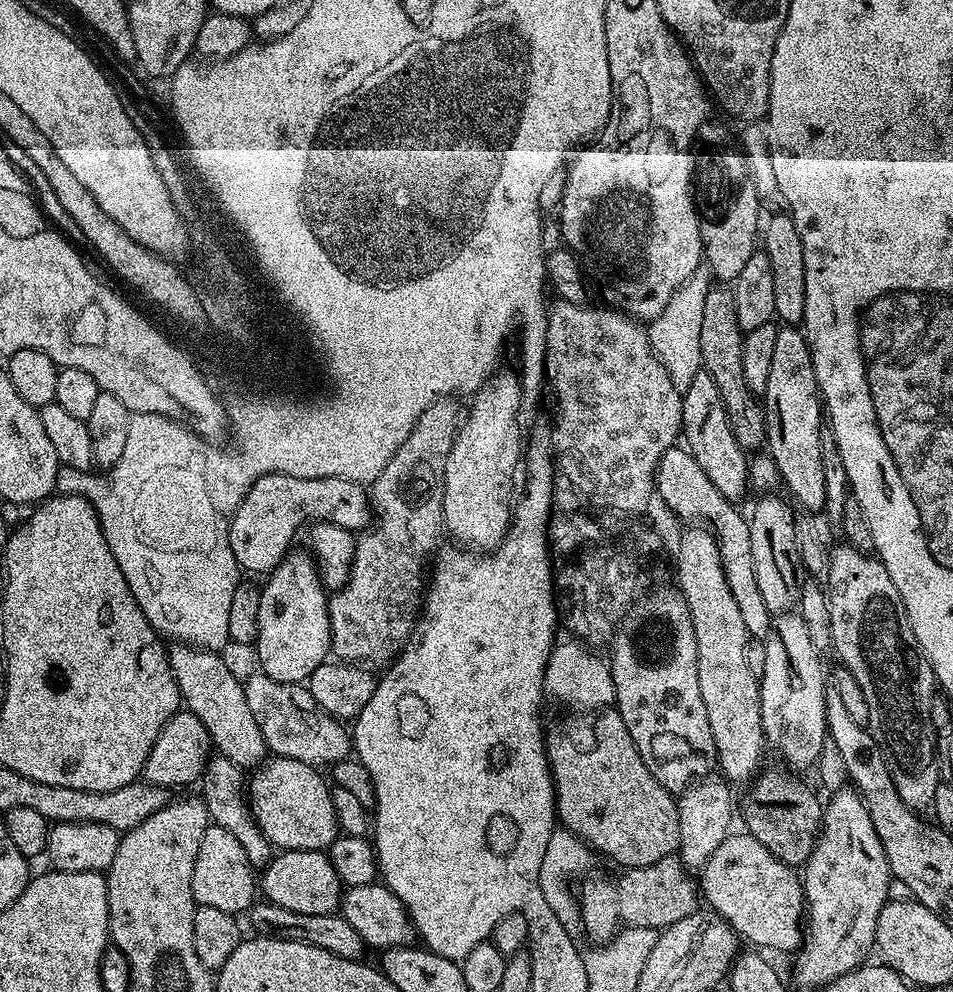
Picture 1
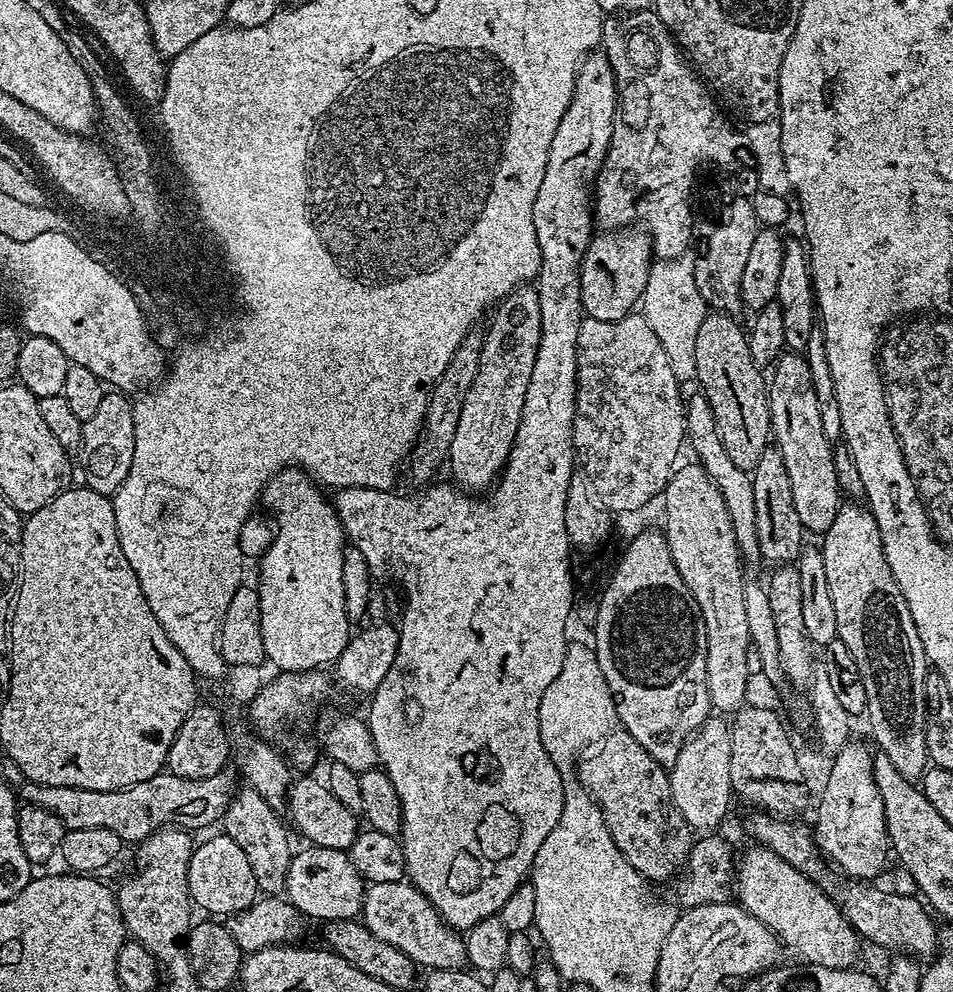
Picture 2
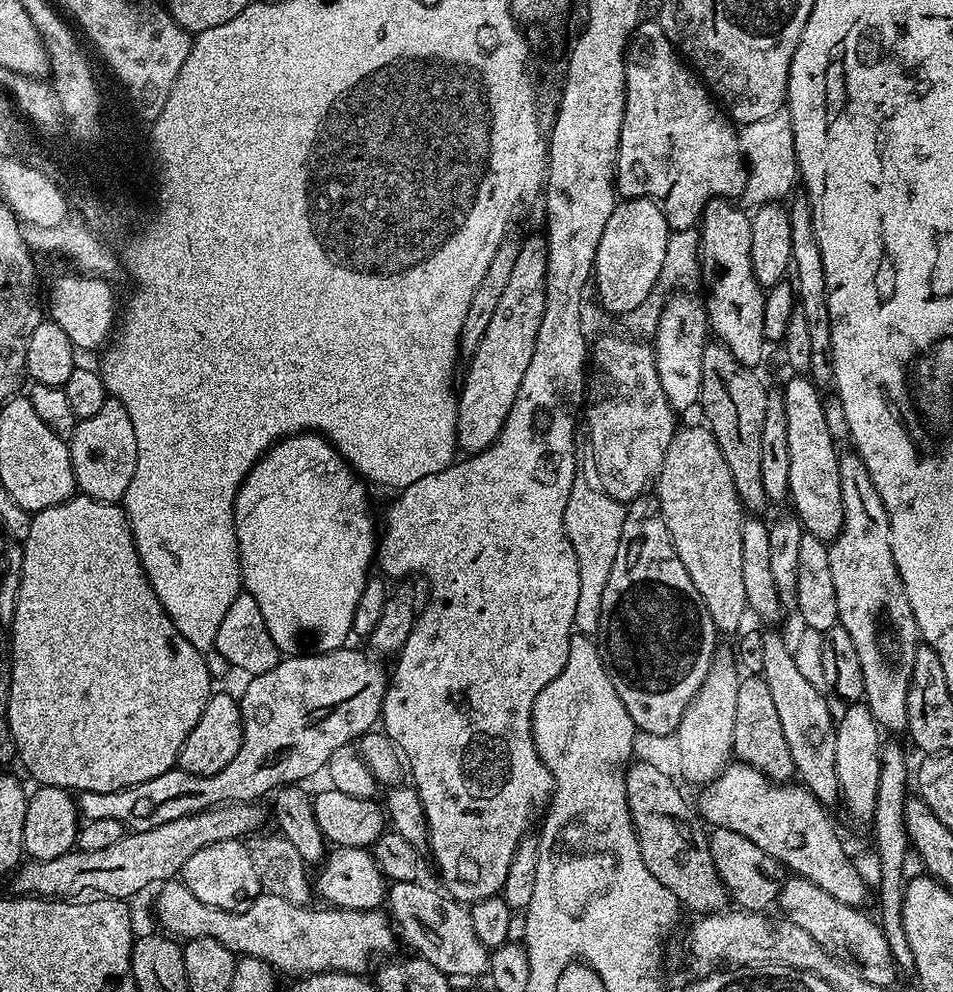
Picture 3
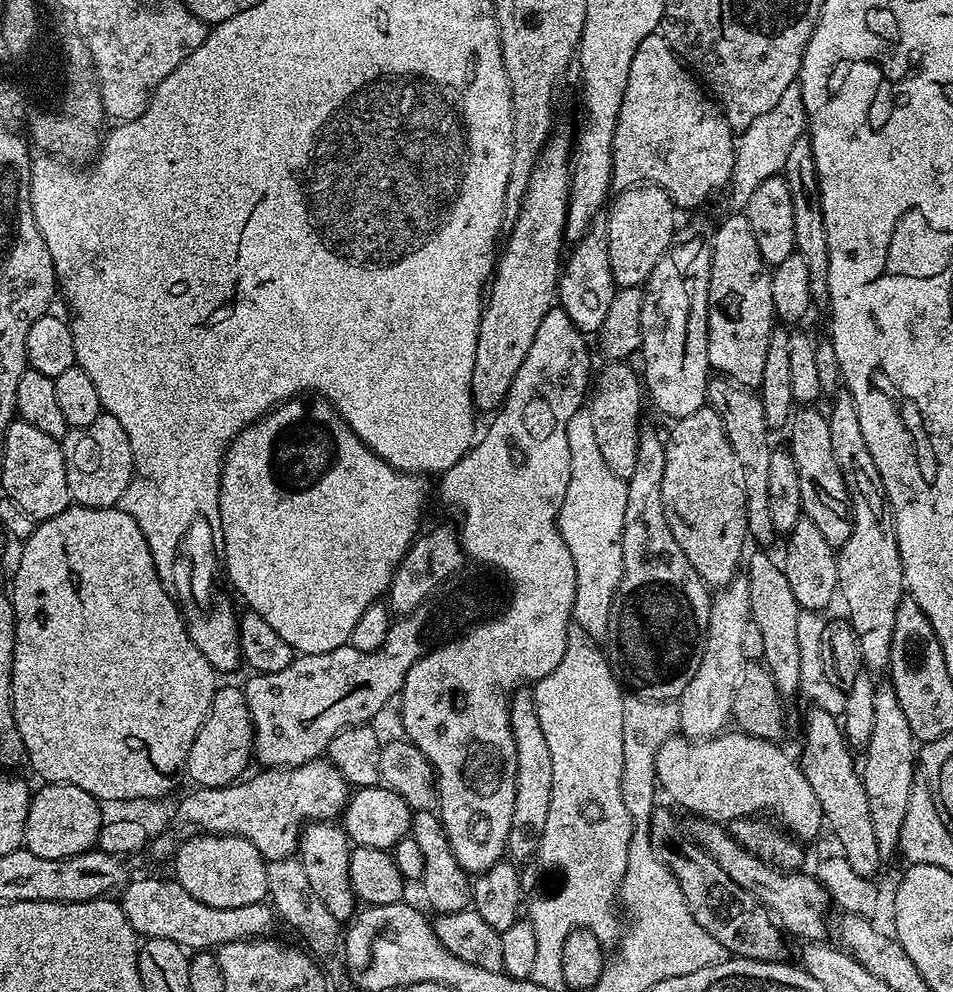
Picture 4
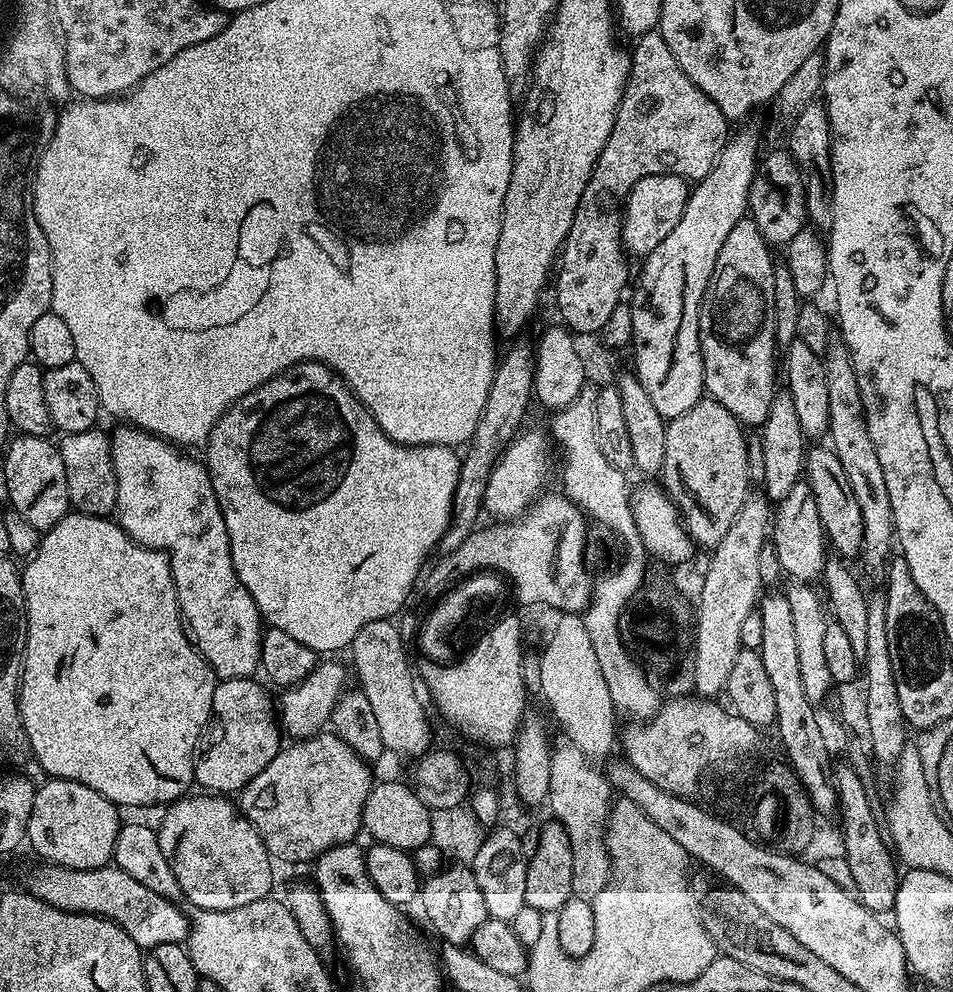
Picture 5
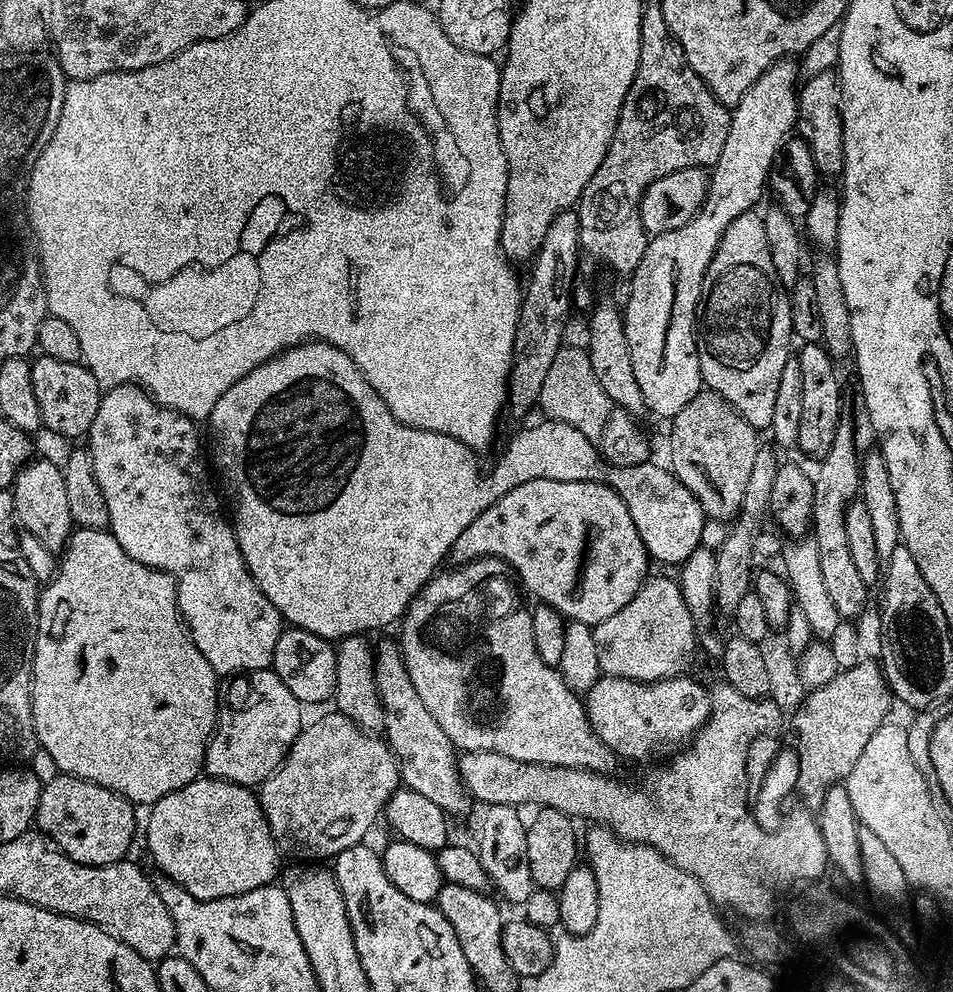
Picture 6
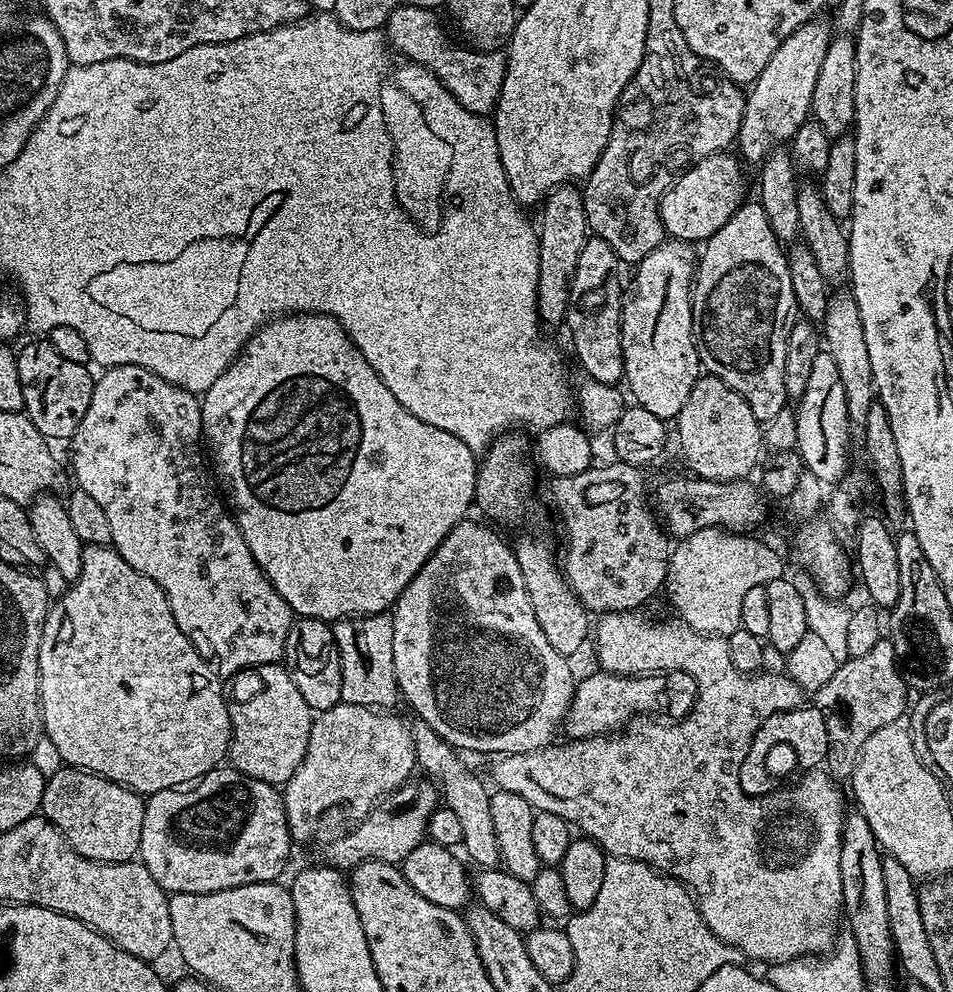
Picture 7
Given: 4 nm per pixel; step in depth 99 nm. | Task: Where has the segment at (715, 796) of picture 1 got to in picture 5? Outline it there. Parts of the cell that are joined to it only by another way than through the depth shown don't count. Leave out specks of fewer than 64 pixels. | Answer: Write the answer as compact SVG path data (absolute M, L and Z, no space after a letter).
M749 491L742 502L742 508L738 510L738 514L734 514L734 522L730 522L730 530L726 530L722 542L718 542L716 547L711 549L712 561L704 572L704 581L700 584L700 597L694 600L694 653L696 652L696 657L692 660L692 680L696 683L696 688L700 691L697 693L701 697L719 697L717 696L719 692L721 695L728 687L730 666L734 666L734 658L738 656L741 649L739 639L742 622L745 621L747 615L757 609L758 601L762 596L762 585L758 578L758 554L762 554L766 541L769 539L773 513L770 501L763 491Z

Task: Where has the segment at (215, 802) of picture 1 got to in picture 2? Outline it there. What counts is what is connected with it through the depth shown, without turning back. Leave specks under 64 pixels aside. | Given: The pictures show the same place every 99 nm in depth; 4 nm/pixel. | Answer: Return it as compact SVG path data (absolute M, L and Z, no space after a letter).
M244 786L233 795L222 817L223 835L229 836L238 846L242 846L242 854L246 854L250 862L250 870L254 870L254 882L257 889L264 894L283 893L286 874L290 870L290 862L294 855L294 847L288 841L288 832L280 821L281 813L270 807L266 798L258 794L258 790Z

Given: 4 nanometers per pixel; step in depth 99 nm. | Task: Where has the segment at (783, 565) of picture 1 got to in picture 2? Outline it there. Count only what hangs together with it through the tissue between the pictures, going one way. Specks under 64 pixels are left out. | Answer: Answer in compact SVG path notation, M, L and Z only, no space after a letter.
M770 446L762 450L762 458L758 458L758 466L754 466L750 475L754 486L754 526L758 526L760 555L772 566L791 564L800 554L806 533L798 522L798 510L794 510L790 474L786 474L786 462L779 448Z

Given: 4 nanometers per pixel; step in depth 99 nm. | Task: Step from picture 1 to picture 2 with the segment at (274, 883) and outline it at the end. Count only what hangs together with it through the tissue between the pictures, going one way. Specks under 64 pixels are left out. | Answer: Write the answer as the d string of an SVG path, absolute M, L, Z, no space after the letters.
M304 846L292 857L283 895L309 921L355 920L364 906L365 887L366 881L354 870L347 851Z

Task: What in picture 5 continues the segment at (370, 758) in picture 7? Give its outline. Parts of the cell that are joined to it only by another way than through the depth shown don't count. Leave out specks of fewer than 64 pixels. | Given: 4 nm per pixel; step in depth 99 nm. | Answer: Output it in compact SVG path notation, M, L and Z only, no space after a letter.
M331 730L289 743L238 793L240 813L254 826L273 861L304 864L326 850L355 841L374 777L364 760Z

